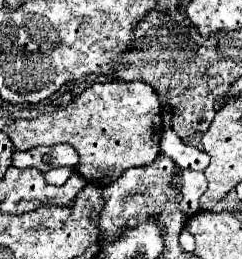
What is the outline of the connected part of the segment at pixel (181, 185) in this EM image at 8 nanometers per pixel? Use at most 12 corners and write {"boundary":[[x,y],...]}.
{"boundary":[[176,175],[178,209],[194,215],[206,191],[204,175]]}

